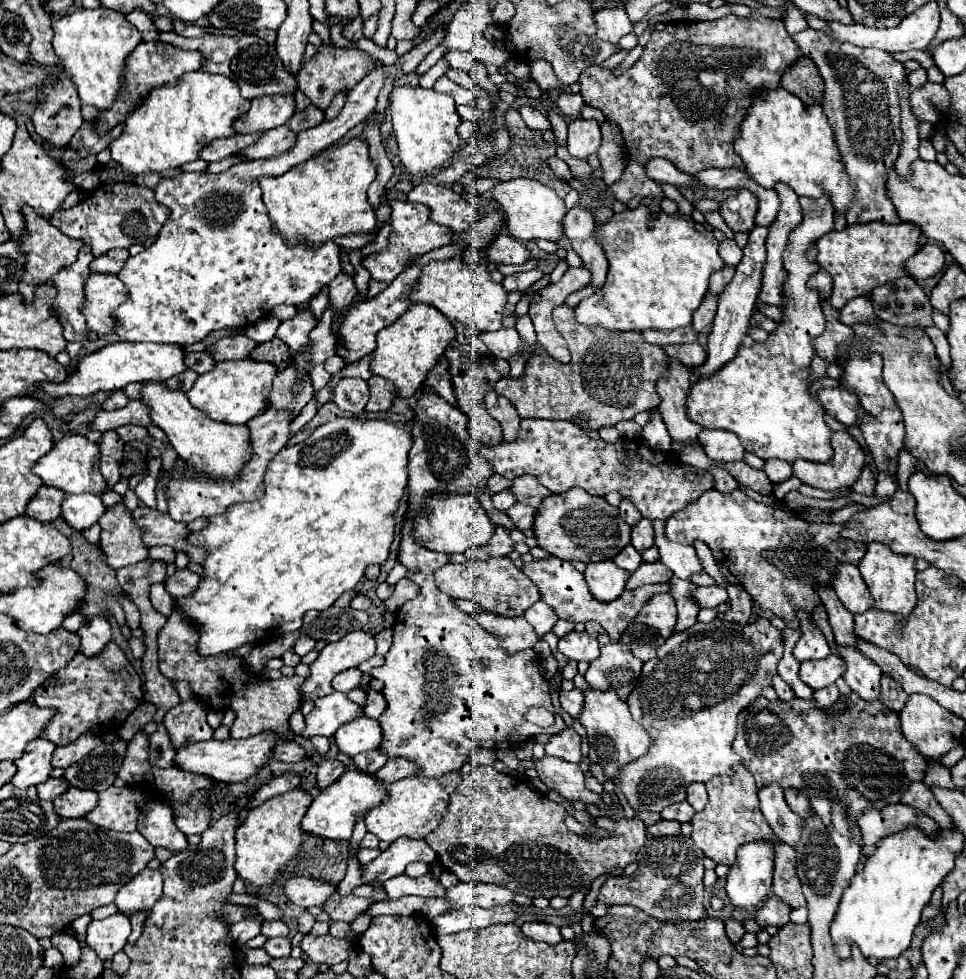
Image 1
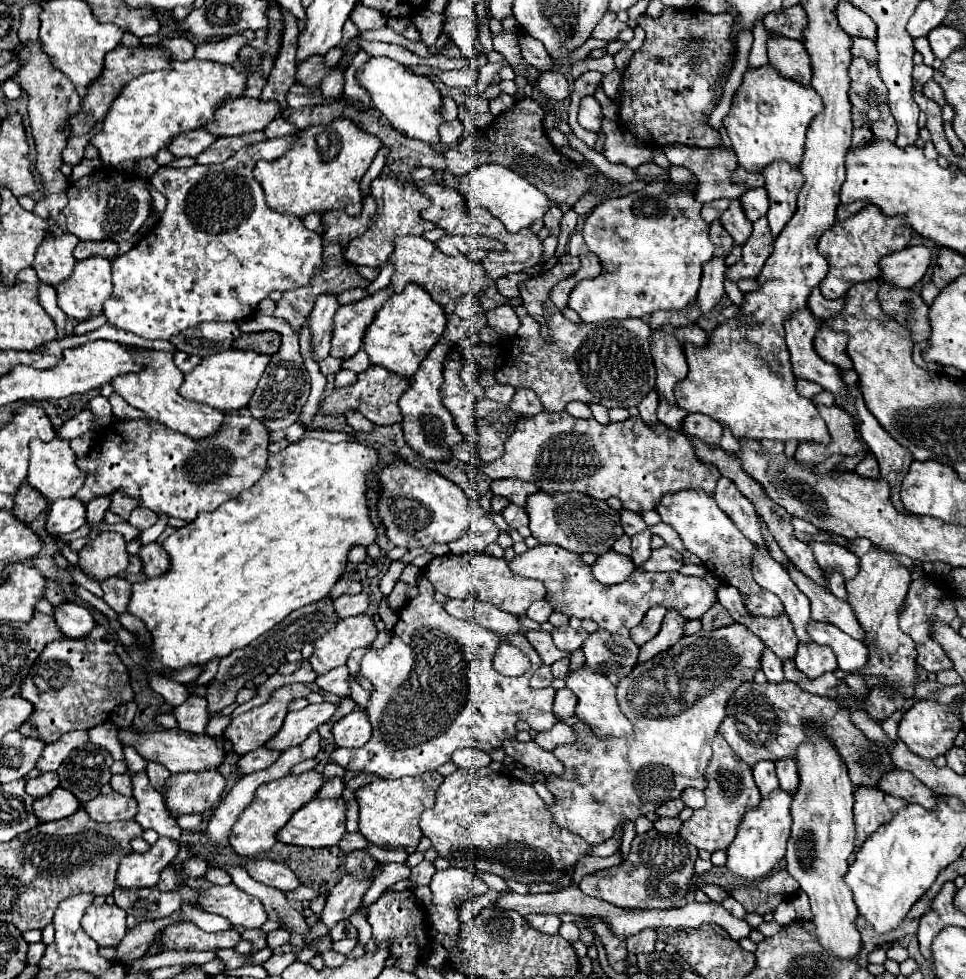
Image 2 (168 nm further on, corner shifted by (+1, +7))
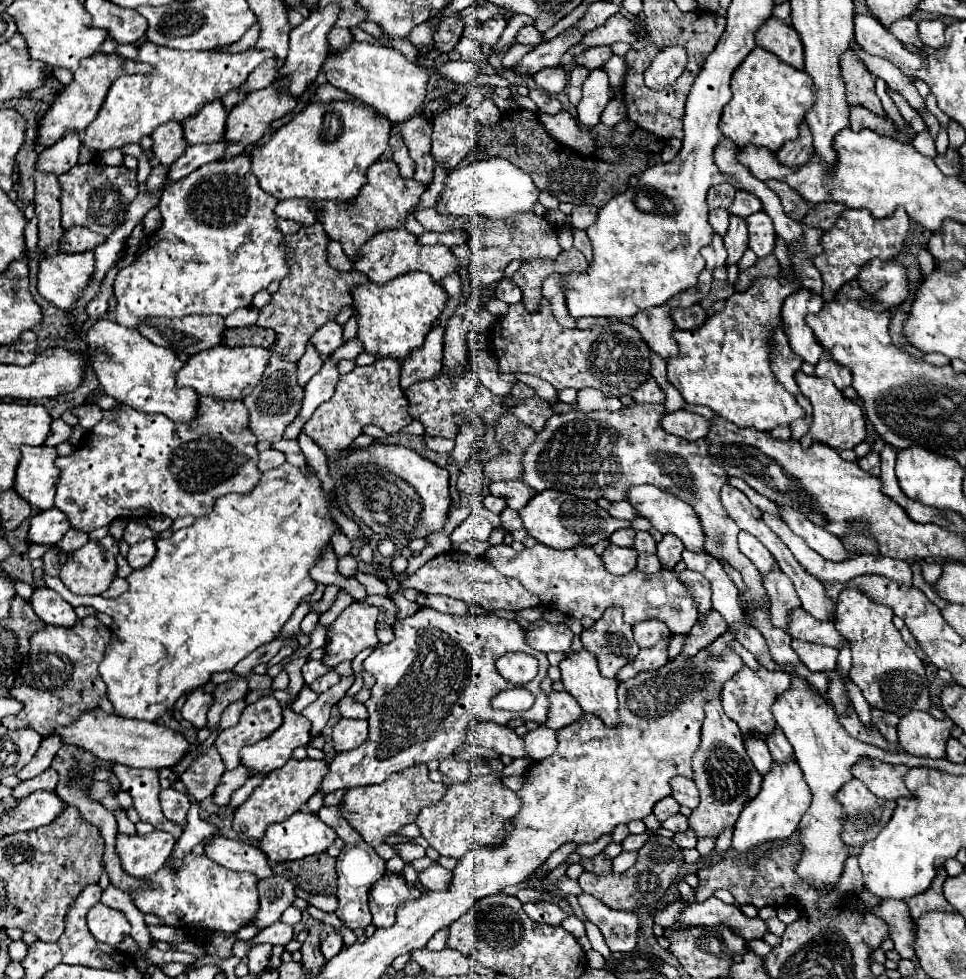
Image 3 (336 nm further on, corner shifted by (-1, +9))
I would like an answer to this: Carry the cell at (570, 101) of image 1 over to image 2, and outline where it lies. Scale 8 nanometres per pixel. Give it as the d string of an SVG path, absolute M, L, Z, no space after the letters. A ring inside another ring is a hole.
M543 72L539 76L539 90L551 98L551 100L565 100L569 96L569 86L567 86L567 80L561 72Z

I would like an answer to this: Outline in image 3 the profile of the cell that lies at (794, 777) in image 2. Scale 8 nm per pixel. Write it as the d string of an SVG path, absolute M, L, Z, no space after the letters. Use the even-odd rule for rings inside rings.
M775 728L775 734L771 738L767 738L767 746L777 764L789 764L793 760L793 748L787 742L781 728Z

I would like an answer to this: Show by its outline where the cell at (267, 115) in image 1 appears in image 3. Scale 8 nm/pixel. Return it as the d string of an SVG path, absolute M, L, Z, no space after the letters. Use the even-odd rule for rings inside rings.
M221 100L209 102L199 110L199 114L193 114L191 118L185 118L183 130L187 134L187 144L207 144L207 142L217 142L225 134L225 124L227 124L227 108L223 106Z

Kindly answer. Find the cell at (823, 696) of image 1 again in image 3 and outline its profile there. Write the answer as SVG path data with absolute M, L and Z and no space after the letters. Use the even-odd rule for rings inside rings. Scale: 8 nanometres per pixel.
M849 586L839 594L839 618L835 628L849 640L853 652L851 680L861 688L867 702L875 708L895 712L899 716L913 710L929 710L929 682L921 658L907 646L893 624L893 610L873 602L857 586Z

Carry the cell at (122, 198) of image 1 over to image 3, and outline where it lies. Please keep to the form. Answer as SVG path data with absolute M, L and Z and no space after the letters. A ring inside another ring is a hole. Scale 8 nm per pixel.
M91 160L89 164L77 164L69 172L59 176L63 196L61 196L61 226L87 226L89 230L109 238L117 226L125 222L129 204L139 194L139 184L135 178L135 170L125 166L107 166L101 160Z

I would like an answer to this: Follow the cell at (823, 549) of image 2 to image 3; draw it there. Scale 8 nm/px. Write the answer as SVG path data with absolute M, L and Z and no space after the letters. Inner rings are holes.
M779 506L779 510L783 510L783 520L787 522L787 526L797 536L801 536L807 542L807 546L813 548L817 554L831 562L843 562L849 558L849 552L837 536L829 534L827 530L819 530L819 526L807 522L807 518L803 518L803 514L799 514L797 510L791 510L787 506Z

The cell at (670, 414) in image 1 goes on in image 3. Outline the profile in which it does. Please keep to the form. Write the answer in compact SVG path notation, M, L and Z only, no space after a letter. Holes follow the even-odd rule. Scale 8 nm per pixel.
M667 304L657 306L655 310L641 310L639 314L635 314L635 318L631 318L631 324L641 332L643 340L655 354L665 360L677 356L679 346L673 338L675 324L671 322Z

